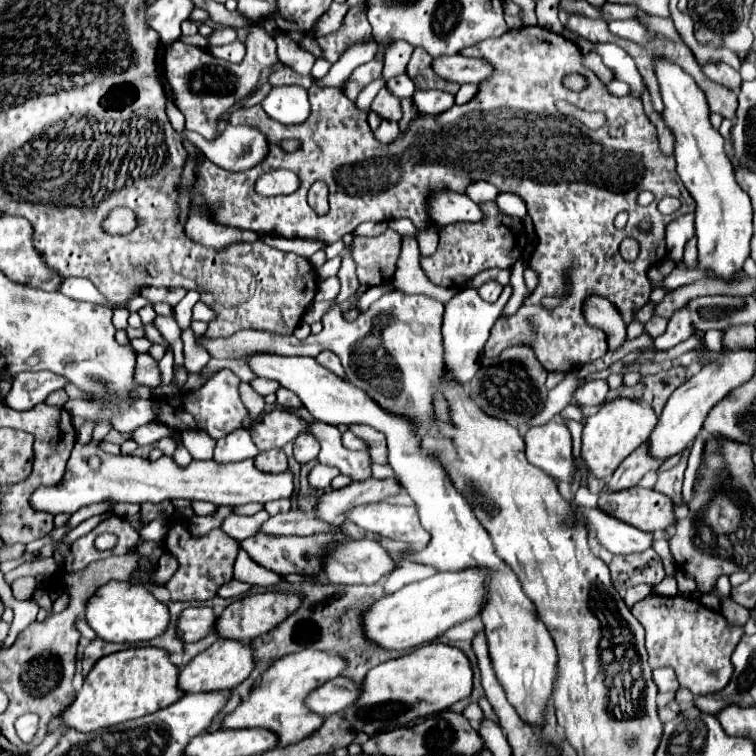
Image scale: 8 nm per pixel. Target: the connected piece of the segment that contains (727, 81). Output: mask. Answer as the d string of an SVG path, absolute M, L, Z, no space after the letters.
M707 62L707 64L703 66L703 72L705 72L711 80L715 80L715 82L719 82L719 84L731 88L731 90L735 90L737 86L741 86L741 76L739 76L739 72L733 70L731 66L727 66L725 62Z

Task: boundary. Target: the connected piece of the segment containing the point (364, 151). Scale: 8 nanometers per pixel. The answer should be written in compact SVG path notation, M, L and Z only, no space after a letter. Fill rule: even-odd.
M529 26L529 28L519 28L519 30L507 30L507 34L491 40L483 40L471 48L465 48L461 52L463 56L475 56L475 58L487 58L487 62L493 62L493 76L479 86L479 94L463 104L463 106L453 106L447 110L447 114L439 114L439 118L427 118L425 114L419 114L401 134L395 142L391 144L381 144L373 138L367 124L367 116L361 116L361 112L355 110L353 102L343 96L341 90L335 88L309 88L309 102L311 102L311 116L307 122L296 125L285 125L271 120L263 108L251 106L247 110L233 110L229 116L231 124L249 124L257 126L269 140L269 154L267 158L245 172L229 172L213 162L205 160L199 168L199 178L193 184L193 194L197 202L211 206L213 218L219 224L225 226L235 226L235 228L245 228L253 230L257 234L275 234L283 238L311 238L319 240L325 246L337 242L343 238L347 232L355 230L361 222L383 222L391 218L409 218L419 230L431 228L431 216L429 216L429 200L435 192L449 188L453 192L465 194L467 186L479 180L491 182L497 186L501 192L511 192L517 194L525 200L527 212L533 218L537 226L537 246L535 252L531 254L529 266L539 272L539 284L537 288L529 294L529 298L523 302L523 306L517 310L515 316L509 318L499 318L495 326L491 328L491 336L485 344L485 356L493 358L501 354L505 348L525 342L529 344L539 362L547 372L569 372L575 366L589 364L605 356L607 352L607 342L605 342L605 332L589 326L581 314L581 304L583 298L589 294L599 294L605 296L609 302L613 302L623 316L625 324L633 322L633 316L639 308L643 308L649 302L651 296L651 284L647 280L647 270L657 262L667 256L665 252L665 226L667 222L675 220L681 214L693 212L695 210L695 200L691 194L687 194L687 188L683 186L677 170L676 162L673 158L667 158L661 154L659 142L657 142L657 132L655 126L649 122L649 118L643 112L643 106L637 98L617 98L609 96L605 90L605 84L599 84L599 78L591 72L585 70L585 66L579 60L579 48L575 42L553 34L545 28L539 26ZM569 74L581 74L587 78L587 88L573 92L563 86L563 78ZM557 100L567 100L567 102L581 102L583 110L589 112L603 112L607 122L599 130L589 130L587 128L587 142L585 142L585 126L579 124L579 120L571 116L563 116L557 108ZM297 138L301 146L295 152L285 152L281 148L283 140ZM275 168L287 168L291 172L297 172L301 186L297 192L289 196L261 196L255 192L255 182L261 174L269 172ZM315 180L323 180L329 186L329 214L319 216L307 202L307 192ZM649 190L655 194L655 202L647 208L637 204L639 192ZM663 196L677 196L681 200L681 208L669 216L663 216L657 210L657 204ZM619 212L627 212L631 216L631 228L627 226L625 230L615 230L613 220ZM649 220L649 232L641 230L641 222ZM625 236L631 236L639 242L641 252L637 260L627 262L619 254L619 244ZM569 268L571 276L571 294L565 298L555 310L547 312L541 306L543 296L561 296L563 292L563 276Z

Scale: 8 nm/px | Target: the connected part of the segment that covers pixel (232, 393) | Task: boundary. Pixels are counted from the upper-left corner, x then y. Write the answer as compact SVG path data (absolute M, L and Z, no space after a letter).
M219 370L213 378L207 380L207 384L195 392L189 394L179 394L173 398L167 398L157 402L157 418L167 424L173 430L189 430L189 428L197 428L197 430L205 430L209 436L213 436L215 440L227 436L229 432L233 432L235 428L241 426L241 420L245 416L245 406L239 398L239 378L231 372L231 370Z

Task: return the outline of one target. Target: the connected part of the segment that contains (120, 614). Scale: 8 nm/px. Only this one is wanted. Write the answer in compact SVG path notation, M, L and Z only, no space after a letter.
M111 580L99 586L99 590L87 600L85 620L95 630L95 634L105 642L137 644L137 642L147 642L157 638L167 628L169 612L167 606L149 592L149 588L131 582Z

